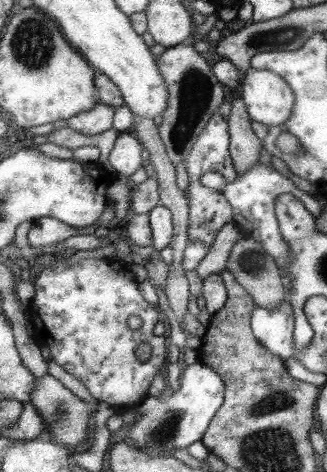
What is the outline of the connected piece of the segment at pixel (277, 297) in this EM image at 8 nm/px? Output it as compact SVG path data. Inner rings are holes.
M242 239L230 253L226 269L236 275L244 289L248 289L258 307L270 311L284 303L286 289L282 283L282 269L258 241Z

